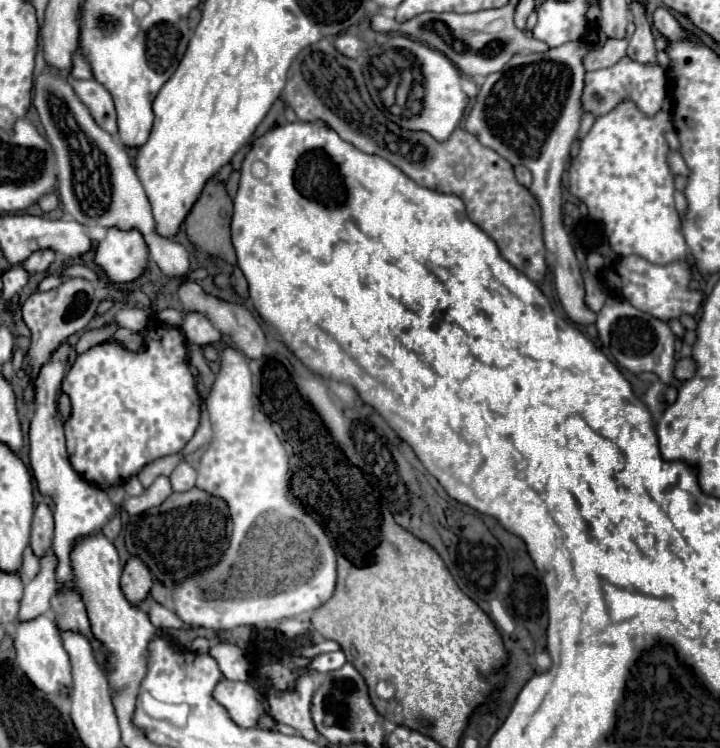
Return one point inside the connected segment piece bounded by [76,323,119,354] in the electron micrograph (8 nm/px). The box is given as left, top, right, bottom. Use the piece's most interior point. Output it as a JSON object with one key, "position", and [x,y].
{"position":[91,337]}

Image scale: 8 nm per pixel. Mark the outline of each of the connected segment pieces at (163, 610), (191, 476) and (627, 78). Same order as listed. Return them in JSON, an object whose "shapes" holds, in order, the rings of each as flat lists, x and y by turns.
{"shapes":[[[150,599,148,615,156,629,192,629,192,627,184,625,184,621,180,621,180,617,174,611,170,611,168,607,164,607,160,603,154,603,152,599]],[[182,461,170,475,170,483,172,483,172,489,176,493,184,493,184,491,190,491,194,485,196,485,196,471,186,463]],[[624,57,616,65,608,69,588,71,586,73,586,87,584,87,584,111,592,111,594,115,604,115,618,105,622,99,632,99,646,115,656,115,662,109,662,101,666,97,666,77,658,65,636,65,636,61]]]}

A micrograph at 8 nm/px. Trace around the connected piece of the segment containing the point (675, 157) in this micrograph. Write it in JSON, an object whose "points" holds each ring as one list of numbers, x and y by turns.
{"points":[[670,151,670,155,668,155,668,165,670,165,670,169,672,169,674,175,684,175,684,177,688,177,688,173,690,173,690,169,686,167,686,163,684,163,684,159,682,159,682,155,680,155,678,151]]}

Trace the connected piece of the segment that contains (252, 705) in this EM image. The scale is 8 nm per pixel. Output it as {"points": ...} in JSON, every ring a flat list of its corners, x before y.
{"points":[[222,679,214,687,214,699,228,711,230,719,244,729,254,727,258,717,264,713,264,695,252,689,248,683]]}

